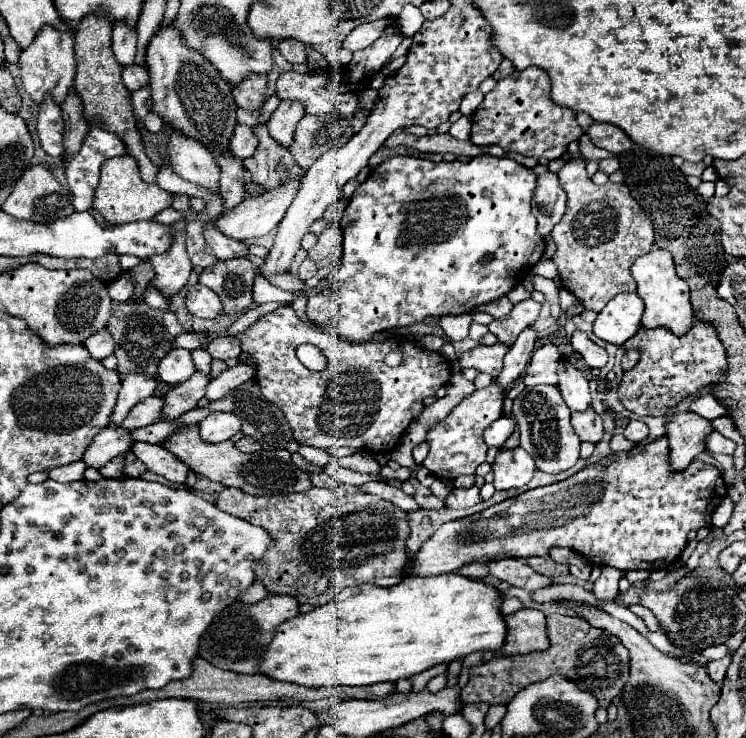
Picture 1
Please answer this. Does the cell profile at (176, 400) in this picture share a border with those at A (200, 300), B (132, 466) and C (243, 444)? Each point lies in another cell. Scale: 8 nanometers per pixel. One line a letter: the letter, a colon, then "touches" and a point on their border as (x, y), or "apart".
A: apart
B: apart
C: apart

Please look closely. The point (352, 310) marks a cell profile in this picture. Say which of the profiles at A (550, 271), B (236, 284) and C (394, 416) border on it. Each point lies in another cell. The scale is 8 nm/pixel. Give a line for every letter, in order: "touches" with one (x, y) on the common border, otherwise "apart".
A: touches (533, 266)
B: apart
C: touches (348, 340)

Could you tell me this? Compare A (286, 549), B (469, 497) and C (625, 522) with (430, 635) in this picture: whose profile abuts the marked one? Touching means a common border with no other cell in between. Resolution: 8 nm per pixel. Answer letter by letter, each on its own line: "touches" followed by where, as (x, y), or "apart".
A: touches (359, 584)
B: apart
C: touches (431, 575)

